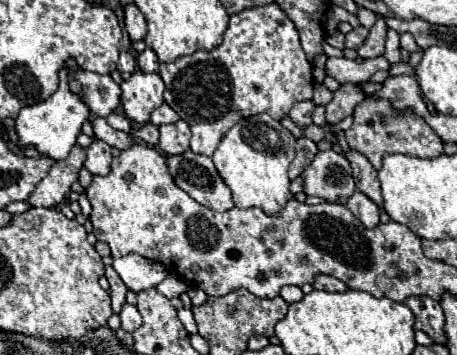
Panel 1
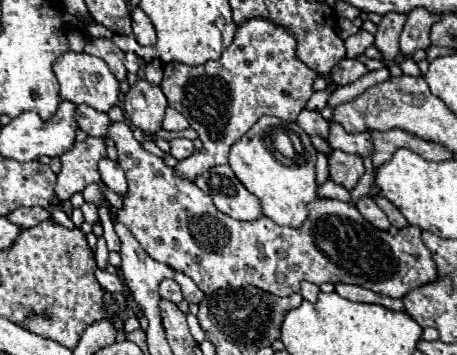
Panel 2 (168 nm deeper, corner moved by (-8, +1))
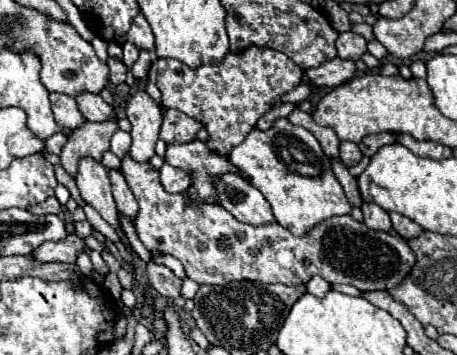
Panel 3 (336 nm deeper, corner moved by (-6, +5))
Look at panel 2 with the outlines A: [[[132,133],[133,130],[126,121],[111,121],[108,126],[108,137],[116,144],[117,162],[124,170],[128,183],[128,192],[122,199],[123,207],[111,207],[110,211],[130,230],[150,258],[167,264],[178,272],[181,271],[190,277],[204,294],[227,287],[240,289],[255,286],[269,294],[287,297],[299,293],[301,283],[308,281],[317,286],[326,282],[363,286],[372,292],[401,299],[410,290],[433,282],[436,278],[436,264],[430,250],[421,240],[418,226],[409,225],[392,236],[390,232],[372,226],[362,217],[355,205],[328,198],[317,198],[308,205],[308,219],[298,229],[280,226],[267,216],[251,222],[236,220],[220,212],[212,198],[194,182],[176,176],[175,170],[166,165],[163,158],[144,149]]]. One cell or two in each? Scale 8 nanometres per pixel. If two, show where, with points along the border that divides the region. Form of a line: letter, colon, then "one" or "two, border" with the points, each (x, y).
A: one

